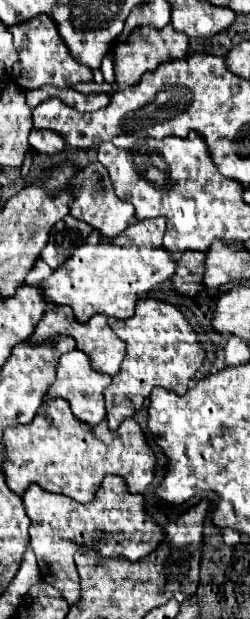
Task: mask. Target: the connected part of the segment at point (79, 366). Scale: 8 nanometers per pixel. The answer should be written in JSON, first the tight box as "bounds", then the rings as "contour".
{"bounds":[47,349,111,427],"contour":[[[73,349],[69,353],[65,353],[59,363],[57,363],[57,379],[51,385],[51,389],[47,391],[47,397],[61,397],[65,401],[69,401],[71,411],[75,415],[75,419],[95,427],[99,421],[105,419],[105,401],[103,401],[103,389],[109,387],[111,377],[97,373],[91,369],[91,361],[87,359],[87,355],[83,355],[81,351]]]}

